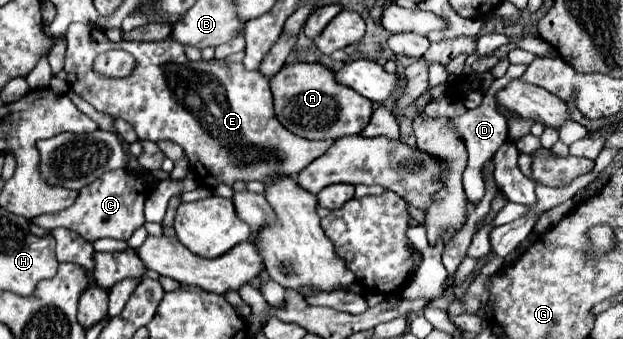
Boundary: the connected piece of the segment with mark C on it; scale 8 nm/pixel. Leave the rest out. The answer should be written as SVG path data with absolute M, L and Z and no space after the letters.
M124 168L110 170L104 172L92 184L84 186L78 192L74 206L66 208L64 212L38 216L32 220L32 223L45 230L52 230L58 226L70 228L88 242L94 242L98 238L128 240L132 232L144 224L144 200L146 200L146 180L142 176Z

